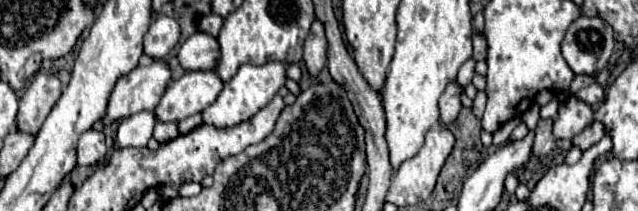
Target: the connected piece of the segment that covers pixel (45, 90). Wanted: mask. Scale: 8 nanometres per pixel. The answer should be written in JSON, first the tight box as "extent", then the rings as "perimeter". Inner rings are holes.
{"extent":[16,73,62,135],"perimeter":[[[38,73],[20,99],[16,125],[22,133],[36,135],[62,95],[62,83],[50,73]]]}

